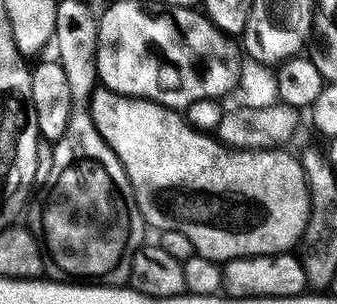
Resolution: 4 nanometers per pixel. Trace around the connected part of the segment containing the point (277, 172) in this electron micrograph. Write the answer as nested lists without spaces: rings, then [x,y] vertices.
[[[103,86],[97,87],[96,91],[93,92],[88,112],[94,118],[94,126],[98,130],[98,134],[102,134],[102,138],[108,143],[110,150],[114,150],[118,162],[122,162],[122,166],[132,183],[132,188],[136,191],[138,210],[144,215],[145,225],[152,227],[153,224],[160,232],[178,230],[178,234],[186,234],[186,238],[190,238],[197,256],[217,262],[227,262],[234,258],[246,258],[247,256],[276,256],[279,252],[292,252],[295,249],[295,244],[297,247],[303,241],[308,219],[312,216],[312,207],[310,206],[308,179],[303,166],[300,165],[299,155],[293,154],[291,156],[288,150],[281,150],[279,147],[259,150],[228,147],[227,144],[221,143],[215,135],[199,132],[193,128],[175,108],[167,108],[154,103],[152,100],[139,100],[136,96],[123,96]]]

